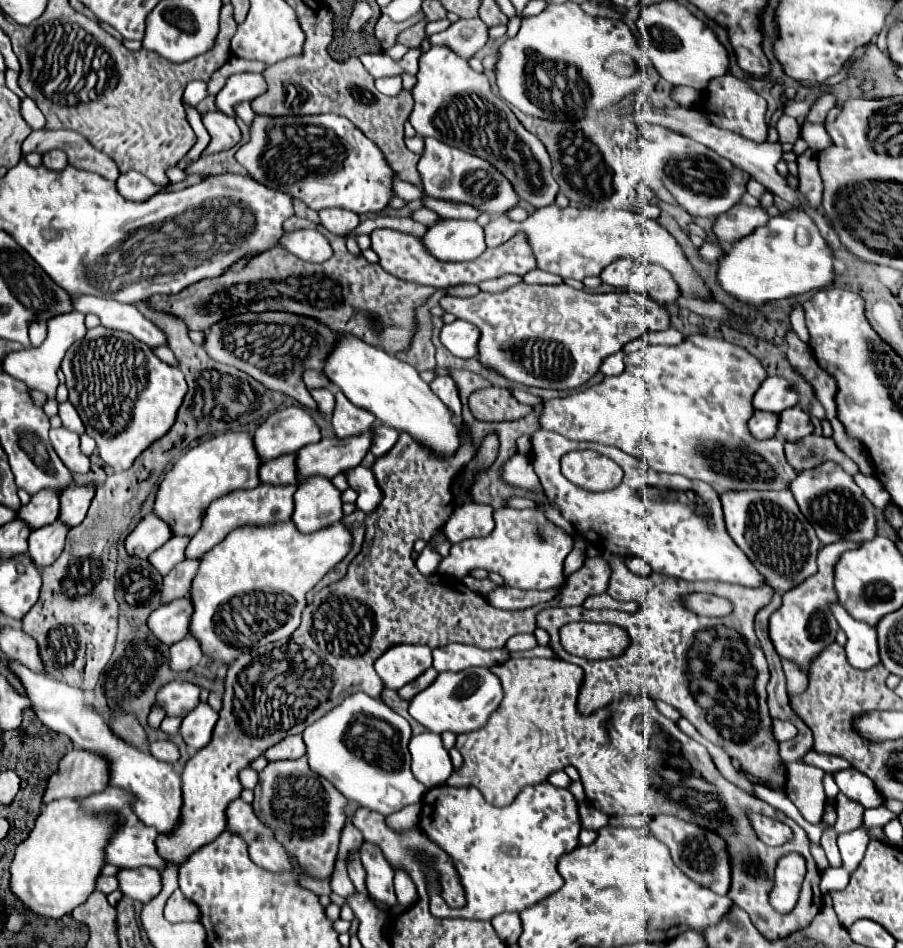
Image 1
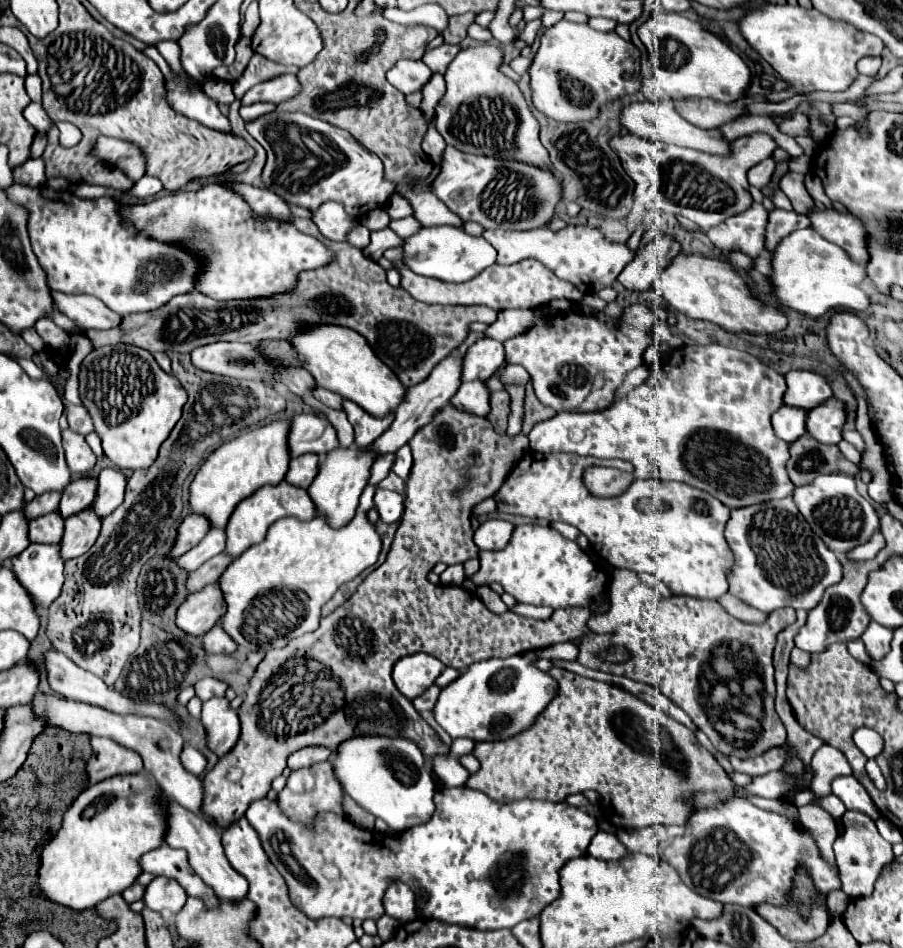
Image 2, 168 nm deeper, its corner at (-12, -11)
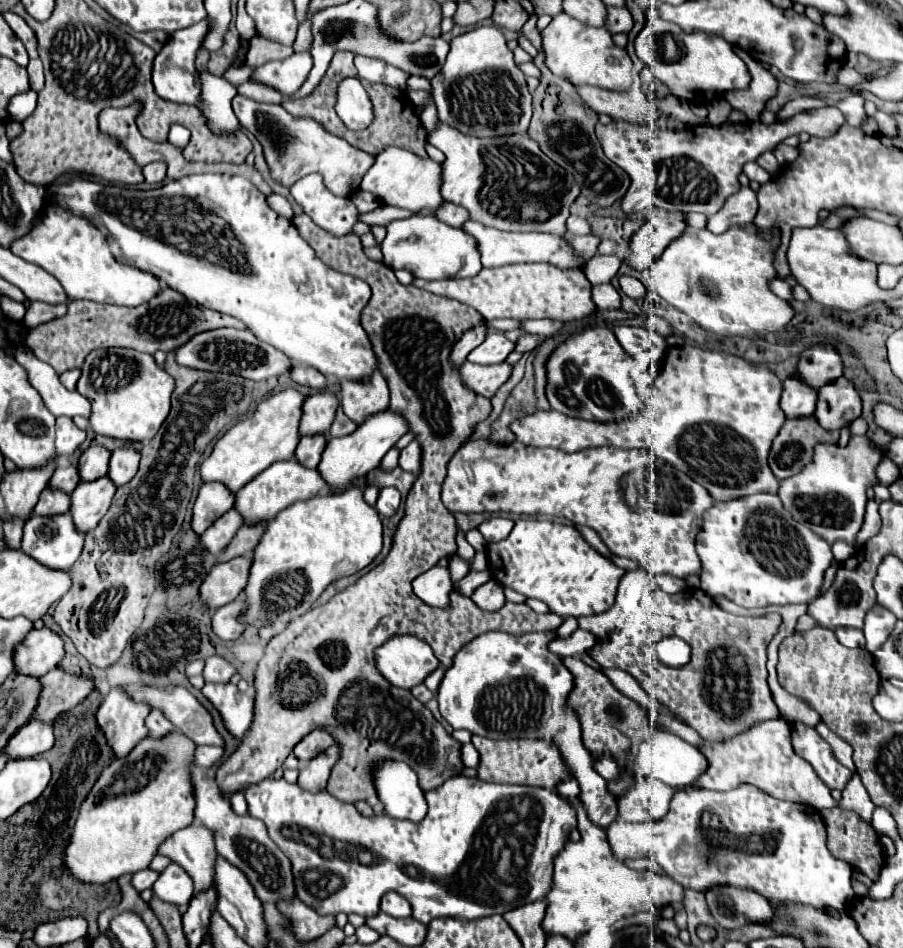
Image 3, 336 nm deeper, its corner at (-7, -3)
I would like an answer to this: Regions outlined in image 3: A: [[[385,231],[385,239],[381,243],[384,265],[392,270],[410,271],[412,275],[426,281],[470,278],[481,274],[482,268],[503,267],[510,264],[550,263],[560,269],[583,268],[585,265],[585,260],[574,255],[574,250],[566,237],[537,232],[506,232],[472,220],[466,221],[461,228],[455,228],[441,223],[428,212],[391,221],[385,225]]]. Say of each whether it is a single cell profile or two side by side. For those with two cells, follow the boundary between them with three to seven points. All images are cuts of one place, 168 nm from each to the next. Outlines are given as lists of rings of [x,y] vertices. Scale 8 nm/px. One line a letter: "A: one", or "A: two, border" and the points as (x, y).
A: two, border (460, 228), (473, 237), (483, 267)

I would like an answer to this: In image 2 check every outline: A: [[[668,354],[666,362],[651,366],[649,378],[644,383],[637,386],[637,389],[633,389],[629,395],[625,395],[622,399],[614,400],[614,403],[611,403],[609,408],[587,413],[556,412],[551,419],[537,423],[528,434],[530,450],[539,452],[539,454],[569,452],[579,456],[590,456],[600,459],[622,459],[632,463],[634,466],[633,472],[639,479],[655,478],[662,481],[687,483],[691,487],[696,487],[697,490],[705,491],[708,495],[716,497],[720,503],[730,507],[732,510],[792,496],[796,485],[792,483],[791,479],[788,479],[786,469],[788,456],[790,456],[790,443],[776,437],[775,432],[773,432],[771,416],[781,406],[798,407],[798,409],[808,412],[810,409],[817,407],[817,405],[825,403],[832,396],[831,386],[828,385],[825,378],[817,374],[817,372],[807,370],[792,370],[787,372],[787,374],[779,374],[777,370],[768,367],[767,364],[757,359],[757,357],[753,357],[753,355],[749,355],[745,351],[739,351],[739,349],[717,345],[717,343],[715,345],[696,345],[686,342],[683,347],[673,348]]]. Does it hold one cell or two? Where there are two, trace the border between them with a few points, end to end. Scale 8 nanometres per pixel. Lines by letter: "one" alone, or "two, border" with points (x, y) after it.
A: two, border (784, 374), (786, 388), (781, 397), (781, 402), (784, 405)

